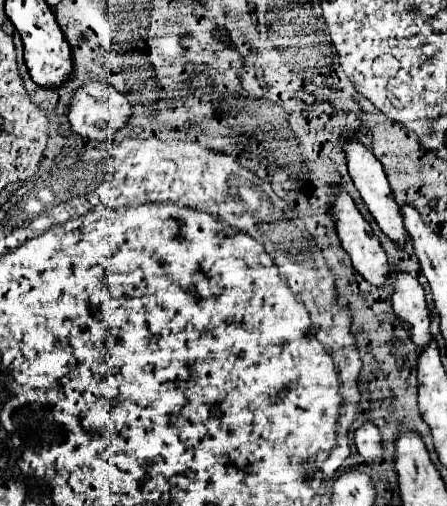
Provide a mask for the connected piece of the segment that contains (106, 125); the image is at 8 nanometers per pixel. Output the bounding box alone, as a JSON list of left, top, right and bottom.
[68,81,132,141]

